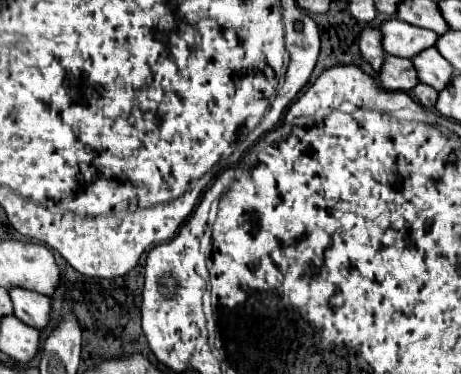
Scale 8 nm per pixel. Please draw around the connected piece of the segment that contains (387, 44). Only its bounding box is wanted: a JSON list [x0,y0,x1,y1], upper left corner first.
[381,19,437,57]

